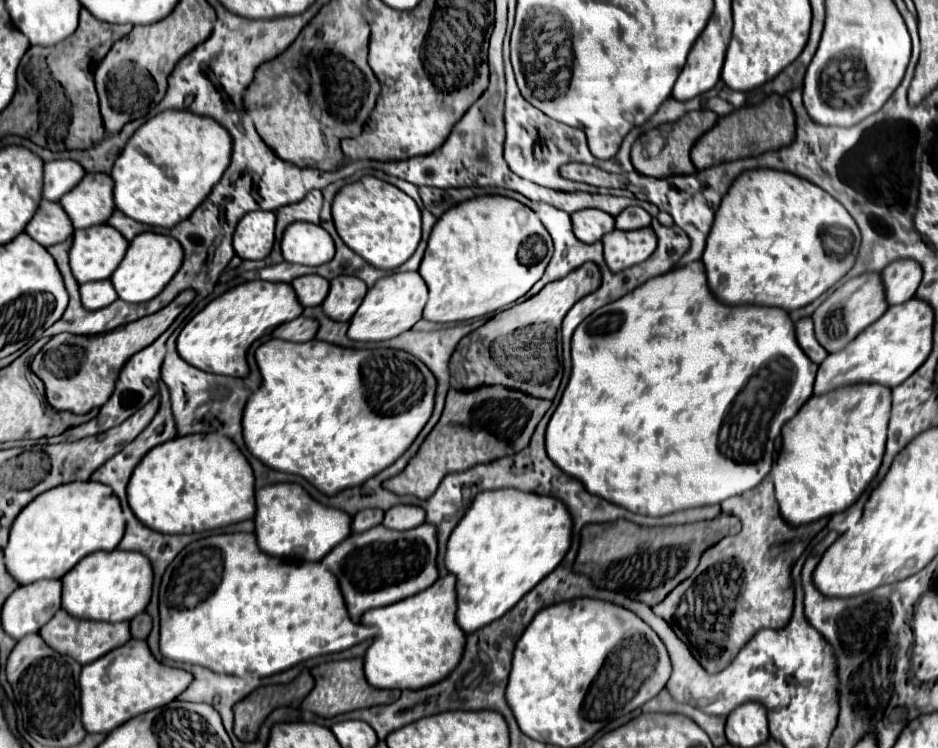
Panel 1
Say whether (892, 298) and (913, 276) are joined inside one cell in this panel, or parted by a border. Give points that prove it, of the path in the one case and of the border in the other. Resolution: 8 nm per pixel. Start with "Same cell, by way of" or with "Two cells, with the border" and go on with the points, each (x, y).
Same cell, by way of (904, 285)

